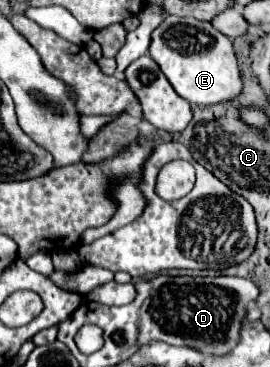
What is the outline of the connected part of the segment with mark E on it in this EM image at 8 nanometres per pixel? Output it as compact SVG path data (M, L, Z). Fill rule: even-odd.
M168 16L152 34L150 56L160 64L174 90L192 106L212 106L240 96L242 78L232 40L214 30L212 24L196 18Z

